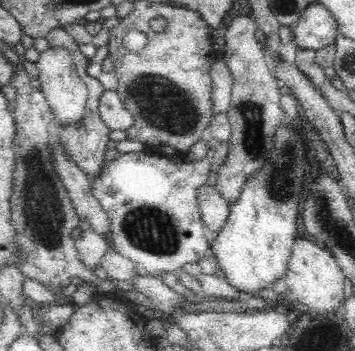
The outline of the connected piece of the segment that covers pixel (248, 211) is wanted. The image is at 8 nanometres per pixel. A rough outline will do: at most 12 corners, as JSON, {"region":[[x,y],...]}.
{"region":[[275,132],[211,250],[236,291],[285,279],[306,166]]}

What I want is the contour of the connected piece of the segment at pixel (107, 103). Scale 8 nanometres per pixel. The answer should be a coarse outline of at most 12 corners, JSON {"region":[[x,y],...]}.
{"region":[[114,90],[99,99],[110,131],[126,131],[134,118]]}

